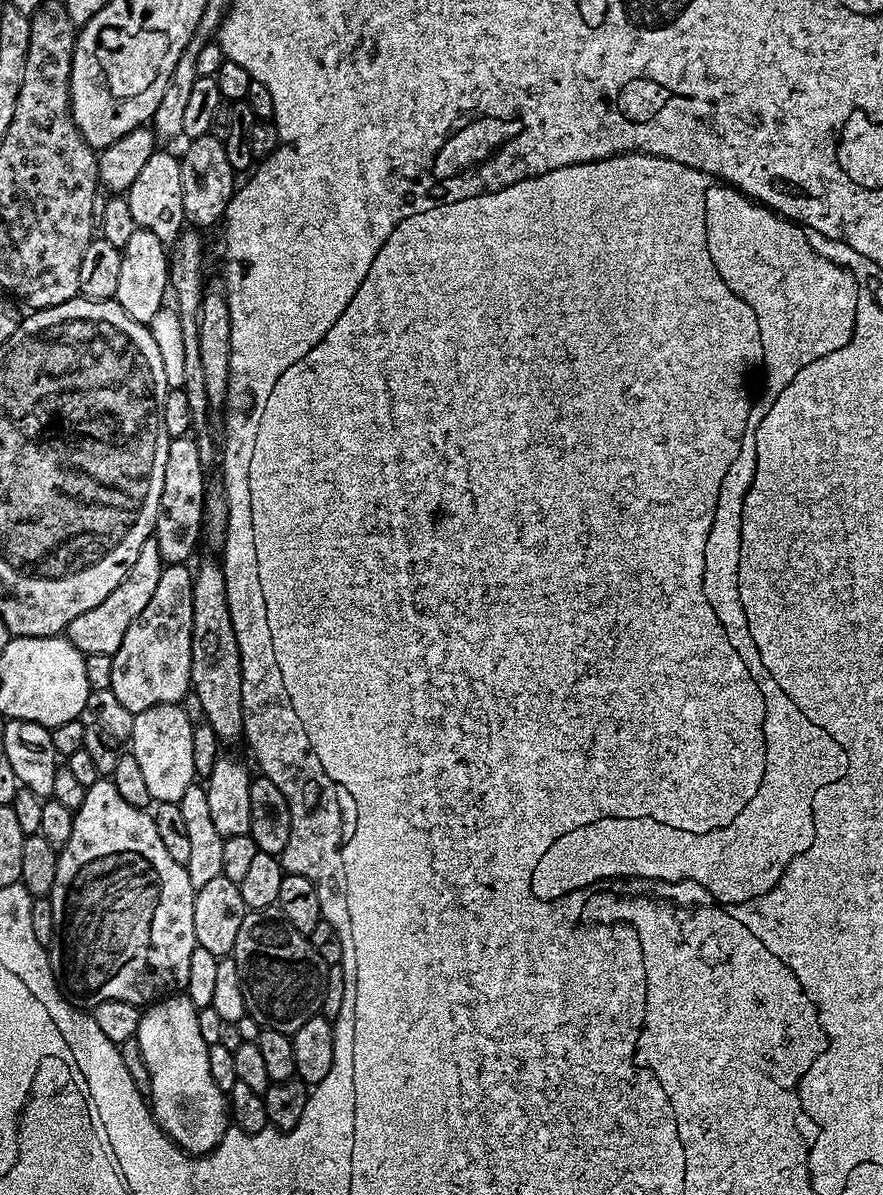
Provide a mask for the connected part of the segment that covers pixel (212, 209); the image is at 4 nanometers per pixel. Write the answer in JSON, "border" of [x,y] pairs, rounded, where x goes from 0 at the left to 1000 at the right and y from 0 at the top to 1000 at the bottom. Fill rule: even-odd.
{"border":[[[233,113],[222,117],[213,117],[208,131],[203,131],[206,142],[206,172],[208,182],[214,188],[223,192],[236,191],[239,187],[248,188],[254,183],[254,177],[263,167],[263,162],[270,151],[256,132],[253,117]],[[267,150],[267,151],[266,151]]]}

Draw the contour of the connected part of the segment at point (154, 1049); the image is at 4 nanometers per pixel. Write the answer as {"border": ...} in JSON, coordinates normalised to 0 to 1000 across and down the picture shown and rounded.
{"border":[[[196,832],[176,838],[160,849],[153,870],[159,874],[165,895],[170,899],[170,926],[177,941],[191,951],[207,964],[221,968],[234,967],[243,964],[260,943],[260,928],[256,915],[242,909],[242,901],[238,900],[236,874],[229,870],[224,859],[224,844],[208,832]]]}

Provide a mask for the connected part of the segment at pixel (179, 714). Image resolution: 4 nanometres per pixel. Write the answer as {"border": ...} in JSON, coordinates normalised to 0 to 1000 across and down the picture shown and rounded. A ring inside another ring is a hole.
{"border":[[[180,589],[164,596],[153,597],[147,631],[156,634],[156,641],[173,670],[203,673],[206,664],[211,664],[211,661],[223,652],[220,644],[219,608],[204,589]]]}

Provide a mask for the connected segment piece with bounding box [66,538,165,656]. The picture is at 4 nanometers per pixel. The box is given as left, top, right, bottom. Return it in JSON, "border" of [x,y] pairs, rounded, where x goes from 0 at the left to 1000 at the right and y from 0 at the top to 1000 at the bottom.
{"border":[[[177,451],[161,454],[161,460],[156,460],[156,468],[152,469],[152,474],[143,480],[143,484],[106,510],[97,510],[97,514],[88,514],[84,521],[79,521],[75,526],[75,535],[84,540],[96,549],[106,547],[120,547],[126,549],[138,541],[138,534],[143,534],[143,527],[154,521],[154,518],[165,510],[170,500],[179,491],[179,484],[183,484],[183,477],[187,471],[179,460]]]}

